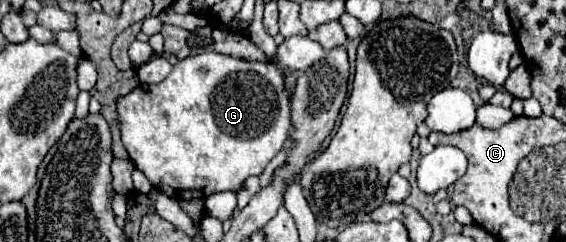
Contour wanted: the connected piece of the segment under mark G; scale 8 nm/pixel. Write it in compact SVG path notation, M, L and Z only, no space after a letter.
M289 37L283 41L283 45L277 47L277 59L279 65L273 63L259 63L259 61L245 61L245 59L235 59L235 57L225 57L219 53L199 53L187 59L181 59L173 71L169 73L169 77L157 85L139 85L137 89L133 89L131 93L119 97L117 101L117 115L119 115L119 127L121 127L121 139L123 145L131 157L131 161L135 163L135 167L139 171L143 171L143 175L151 181L151 185L155 189L159 189L161 193L173 197L173 199L195 199L195 197L209 197L211 193L219 193L219 191L235 191L247 177L251 175L261 175L261 171L267 167L267 163L285 147L285 141L289 137L289 129L291 129L291 109L289 109L289 95L283 87L283 71L305 71L309 69L315 61L321 61L327 57L327 51L313 39L309 37Z

